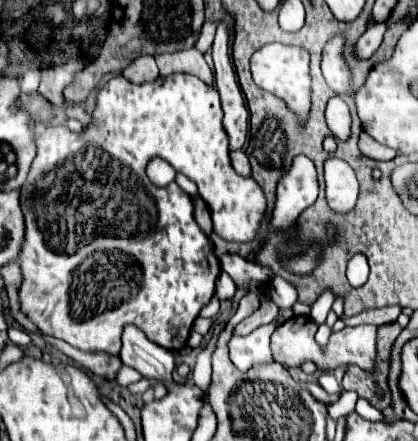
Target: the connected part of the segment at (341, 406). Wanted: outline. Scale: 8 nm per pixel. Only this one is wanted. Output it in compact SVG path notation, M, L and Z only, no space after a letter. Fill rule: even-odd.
M342 393L342 397L334 403L334 405L330 405L328 407L328 414L330 417L332 417L332 421L336 423L340 417L344 417L344 415L349 415L354 411L354 403L356 403L358 400L358 395L356 393Z

